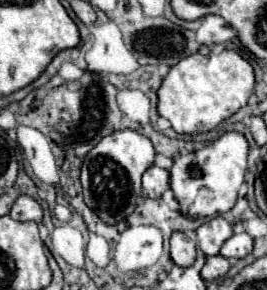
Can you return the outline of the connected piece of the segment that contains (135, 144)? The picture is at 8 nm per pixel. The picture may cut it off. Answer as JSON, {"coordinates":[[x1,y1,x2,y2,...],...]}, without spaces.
{"coordinates":[[117,130,105,136,83,160,81,186,89,208,93,208,101,220,115,224,129,216,141,200,141,176,153,166,155,148,151,140,135,130]]}

